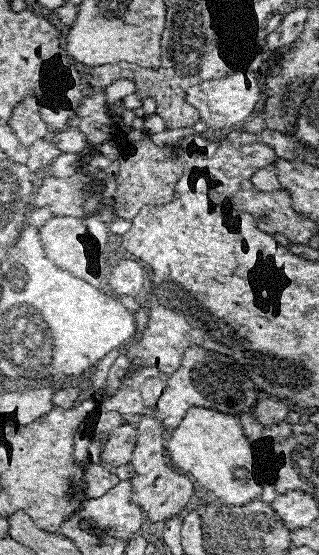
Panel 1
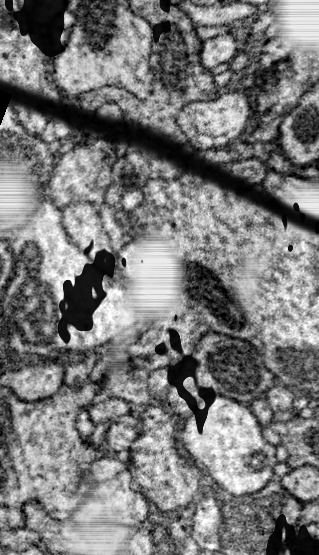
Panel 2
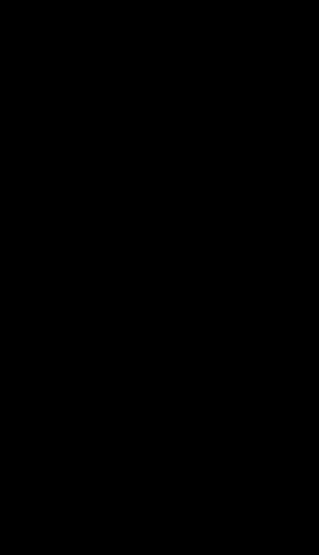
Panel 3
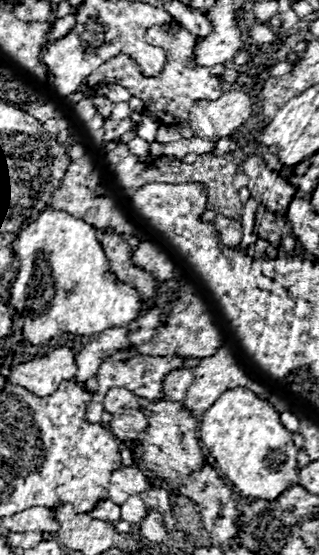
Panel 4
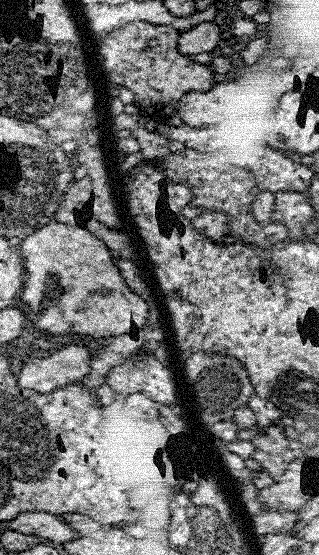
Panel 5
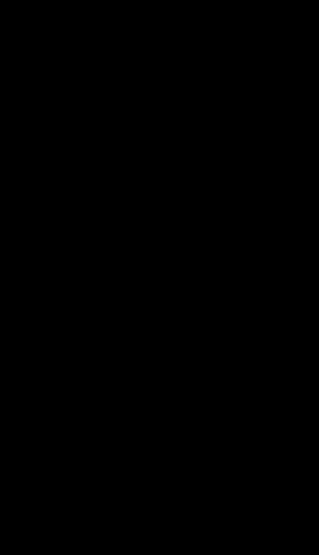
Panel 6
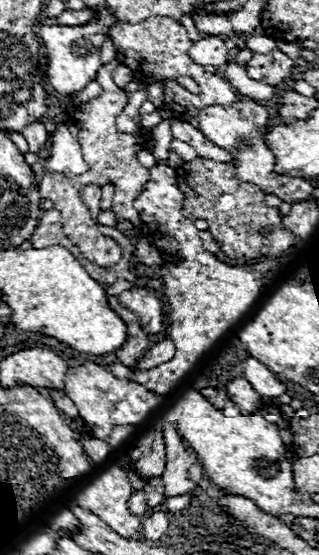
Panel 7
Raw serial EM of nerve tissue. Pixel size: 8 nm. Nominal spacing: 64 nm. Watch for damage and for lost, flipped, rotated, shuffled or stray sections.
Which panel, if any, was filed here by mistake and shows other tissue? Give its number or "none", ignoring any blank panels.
none

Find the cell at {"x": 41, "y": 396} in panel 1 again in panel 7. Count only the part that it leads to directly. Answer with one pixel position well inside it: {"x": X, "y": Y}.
{"x": 41, "y": 368}

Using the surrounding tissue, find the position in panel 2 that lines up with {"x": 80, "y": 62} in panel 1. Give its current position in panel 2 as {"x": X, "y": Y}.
{"x": 65, "y": 89}

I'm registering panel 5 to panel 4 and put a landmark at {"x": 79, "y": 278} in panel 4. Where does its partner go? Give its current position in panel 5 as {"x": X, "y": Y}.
{"x": 90, "y": 289}

